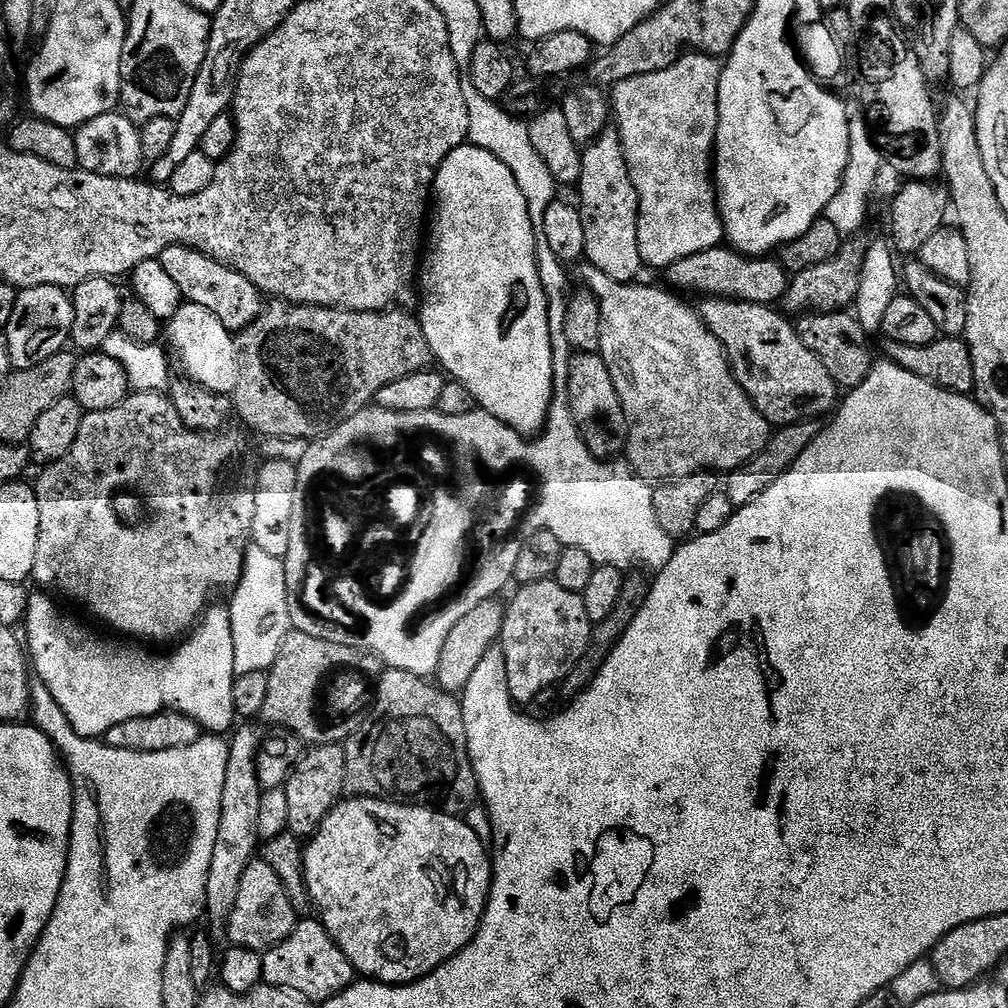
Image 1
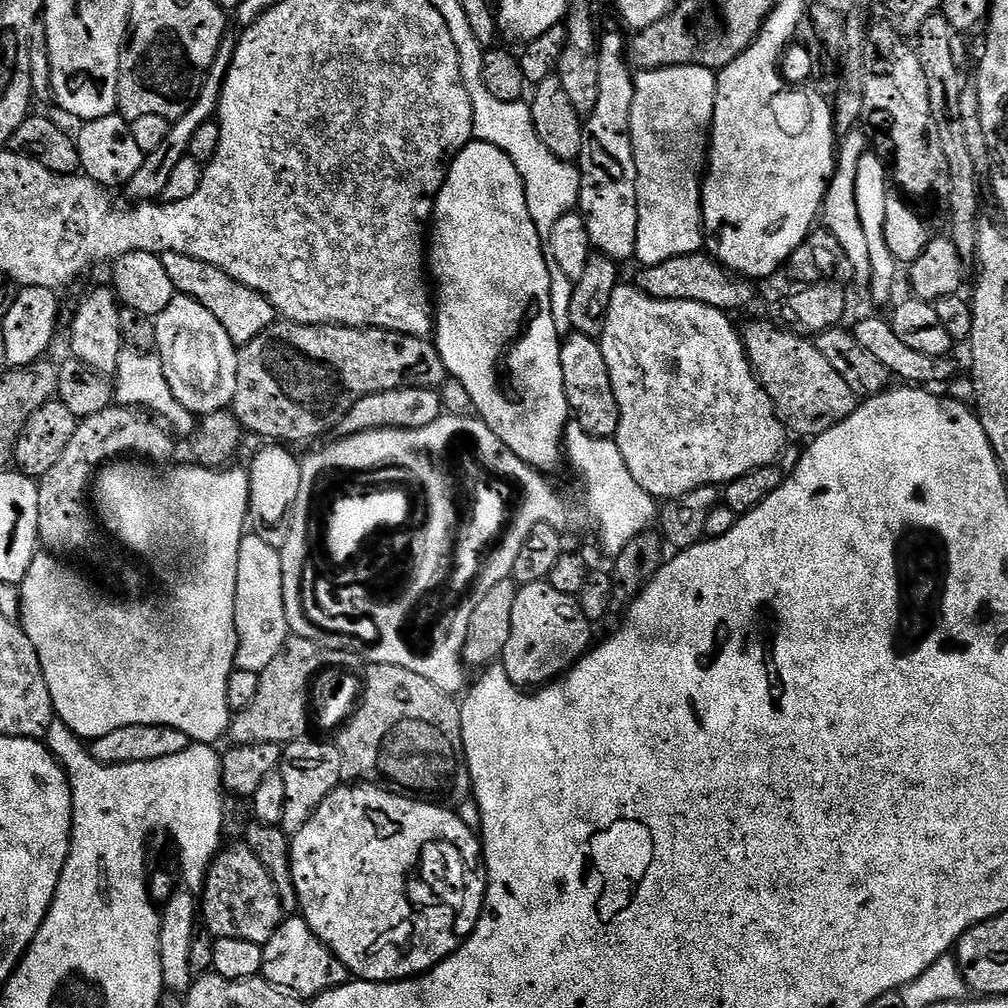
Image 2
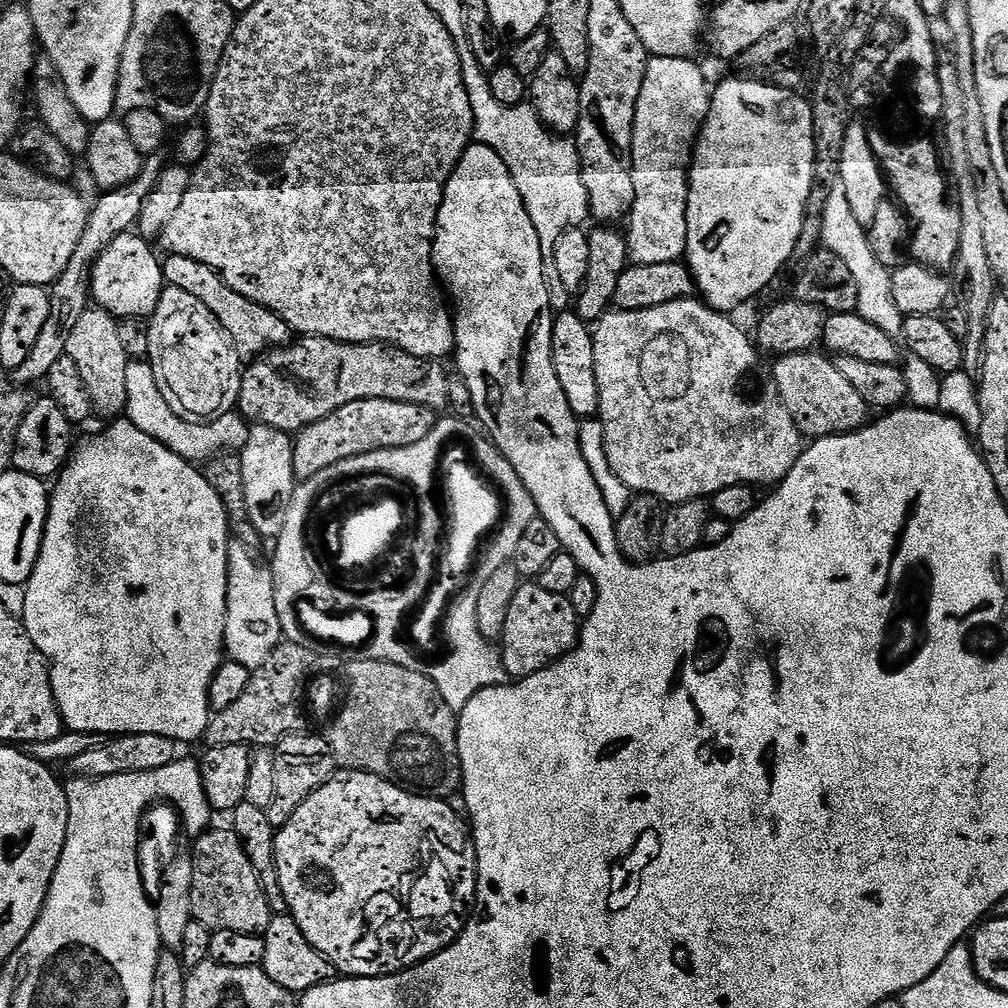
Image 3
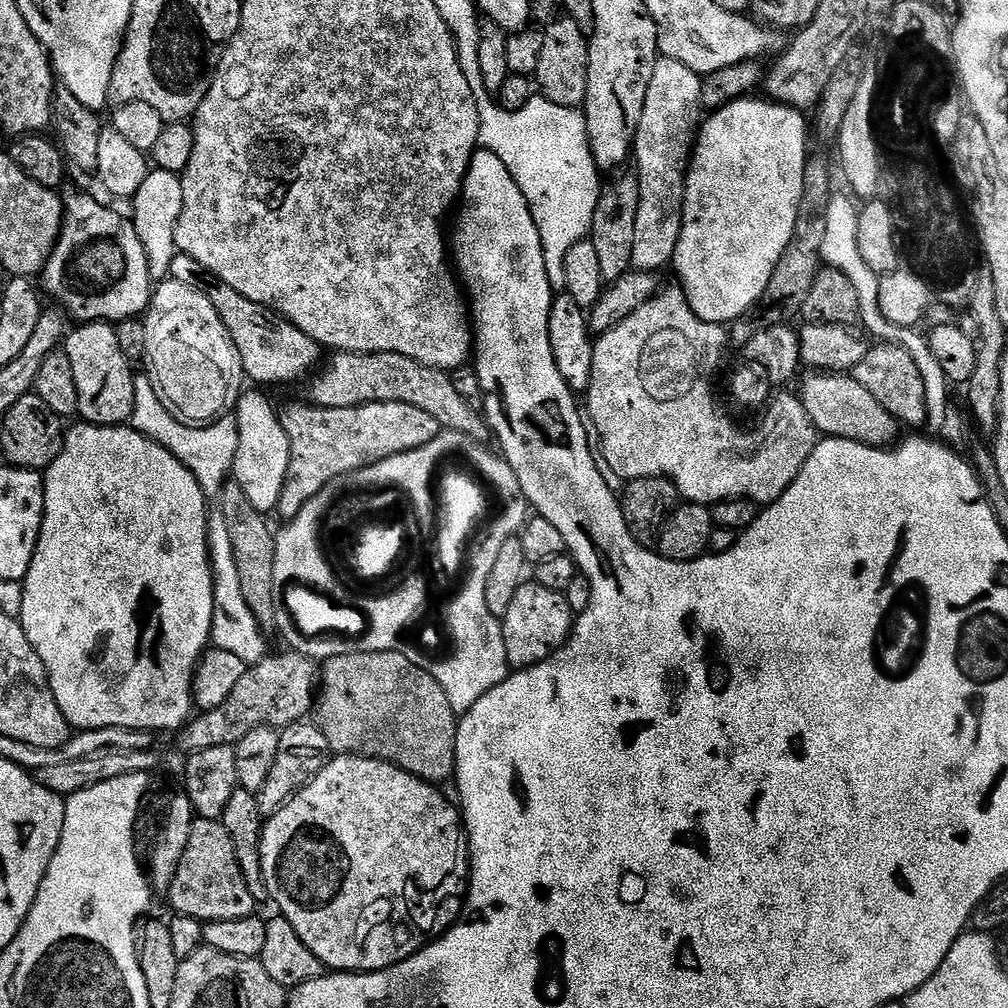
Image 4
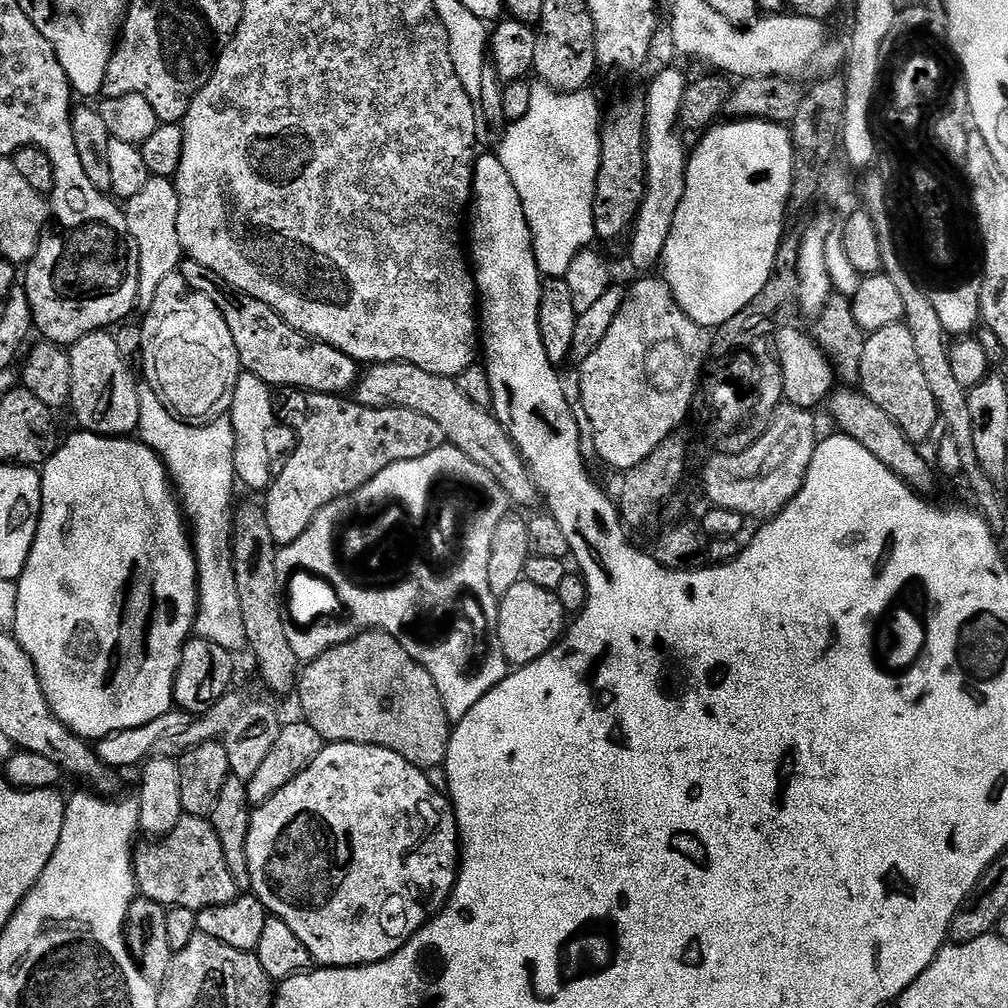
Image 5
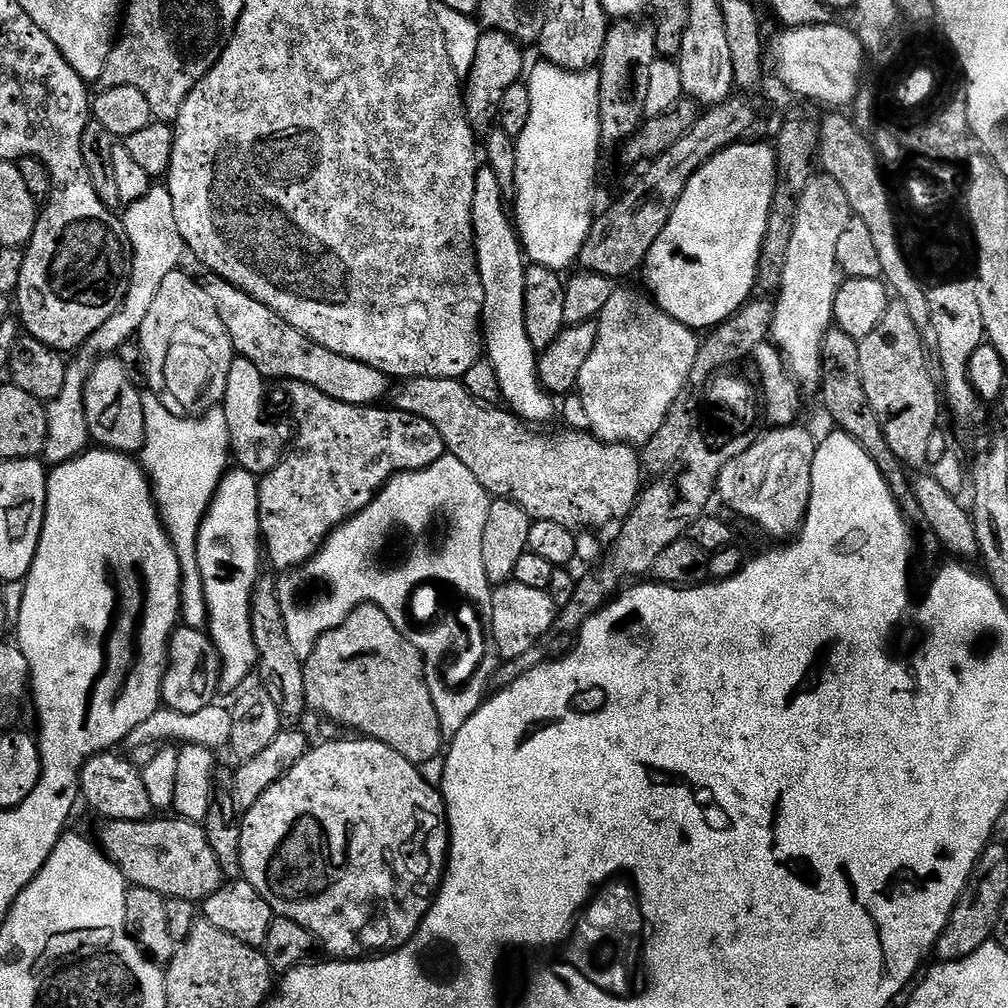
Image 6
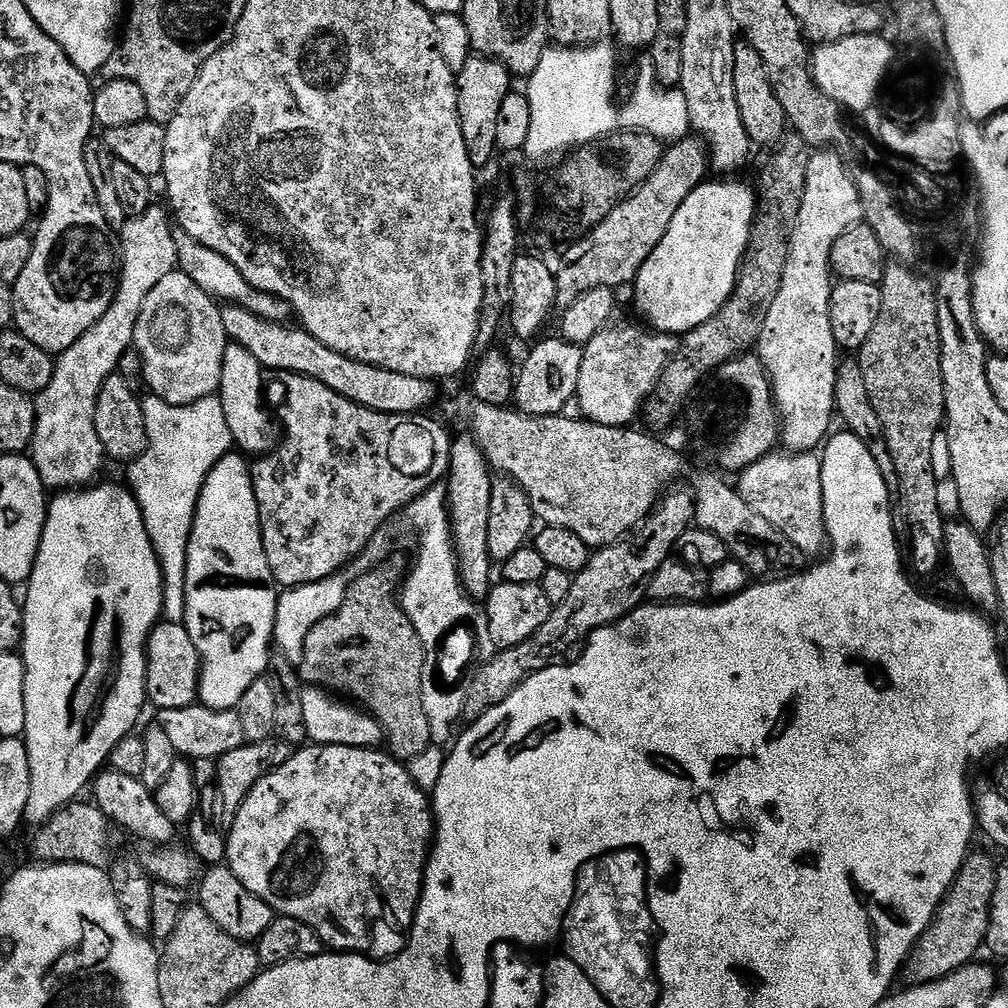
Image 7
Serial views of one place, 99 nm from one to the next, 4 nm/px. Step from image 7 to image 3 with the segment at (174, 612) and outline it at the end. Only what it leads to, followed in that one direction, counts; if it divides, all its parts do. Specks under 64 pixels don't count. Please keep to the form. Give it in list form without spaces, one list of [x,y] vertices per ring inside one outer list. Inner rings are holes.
[[[134,360],[129,363],[126,370],[126,398],[126,419],[138,426],[138,430],[150,434],[150,438],[162,442],[162,446],[174,450],[174,454],[178,454],[183,460],[207,462],[225,450],[235,449],[244,443],[246,420],[239,411],[233,410],[207,422],[178,418],[178,414],[170,410],[170,402],[162,398],[162,390],[158,390],[158,378],[154,378],[151,364],[145,361]],[[241,540],[228,541],[228,593],[226,594],[226,634],[224,651],[227,659],[250,669],[258,669],[282,643],[278,606],[274,606],[274,578],[271,567],[256,561],[257,553]]]

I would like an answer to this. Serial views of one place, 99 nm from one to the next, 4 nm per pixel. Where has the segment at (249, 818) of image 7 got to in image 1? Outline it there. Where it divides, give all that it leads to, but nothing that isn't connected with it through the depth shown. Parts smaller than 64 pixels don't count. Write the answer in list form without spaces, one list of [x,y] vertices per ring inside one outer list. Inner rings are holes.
[[[358,796],[355,798],[341,799],[340,803],[334,806],[334,810],[330,810],[330,814],[326,814],[326,818],[322,822],[322,826],[313,834],[307,843],[304,844],[304,884],[308,887],[308,893],[312,899],[312,907],[315,915],[318,917],[325,930],[330,934],[330,938],[334,938],[334,942],[342,950],[342,954],[346,954],[346,958],[350,958],[353,968],[361,977],[367,978],[373,982],[381,984],[413,984],[415,980],[420,980],[423,976],[428,976],[440,964],[445,964],[451,956],[458,955],[462,949],[467,946],[473,938],[476,937],[476,932],[480,929],[480,923],[484,917],[484,911],[488,905],[488,895],[492,889],[492,857],[489,849],[478,840],[478,835],[470,830],[470,826],[465,824],[463,819],[455,816],[448,816],[431,806],[421,806],[419,804],[406,804],[395,800],[375,800],[369,796]]]

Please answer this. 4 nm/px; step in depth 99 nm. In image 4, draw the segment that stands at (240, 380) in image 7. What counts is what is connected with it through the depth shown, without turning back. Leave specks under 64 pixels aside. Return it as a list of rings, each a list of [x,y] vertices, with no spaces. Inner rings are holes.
[[[245,391],[236,403],[234,415],[238,422],[238,454],[234,458],[231,475],[238,486],[250,498],[254,510],[265,514],[276,512],[282,498],[282,486],[290,466],[290,438],[280,425],[280,412],[266,397],[263,391]]]

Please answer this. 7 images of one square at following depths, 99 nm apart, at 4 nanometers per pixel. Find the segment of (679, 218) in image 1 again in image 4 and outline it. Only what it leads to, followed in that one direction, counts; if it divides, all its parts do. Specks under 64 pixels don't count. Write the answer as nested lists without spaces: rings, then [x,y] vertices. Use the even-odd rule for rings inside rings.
[[[667,58],[657,59],[654,66],[654,78],[650,78],[650,90],[646,90],[646,106],[642,110],[642,122],[636,131],[636,143],[634,145],[634,164],[636,160],[635,175],[640,177],[640,201],[638,202],[638,222],[634,222],[634,258],[632,268],[637,272],[659,273],[659,268],[664,268],[673,263],[676,259],[676,247],[678,238],[684,223],[682,214],[684,213],[684,187],[688,181],[688,170],[690,167],[690,157],[698,135],[698,129],[702,123],[702,76],[701,73],[690,70],[690,66],[682,66],[682,62],[674,62]]]

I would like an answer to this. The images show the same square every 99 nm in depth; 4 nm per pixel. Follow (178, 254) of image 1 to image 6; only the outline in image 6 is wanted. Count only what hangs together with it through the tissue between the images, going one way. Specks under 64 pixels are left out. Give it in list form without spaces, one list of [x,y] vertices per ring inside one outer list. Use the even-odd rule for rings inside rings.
[[[211,274],[205,277],[202,280],[204,289],[210,302],[214,302],[214,310],[218,310],[218,318],[222,318],[222,326],[226,326],[226,334],[230,334],[235,355],[254,362],[269,381],[309,384],[314,390],[322,390],[322,394],[347,404],[376,406],[383,401],[380,399],[388,392],[390,377],[382,374],[382,370],[374,370],[374,366],[366,366],[366,362],[354,362],[354,358],[342,358],[342,354],[318,346],[274,314],[270,306],[258,302],[229,280]]]

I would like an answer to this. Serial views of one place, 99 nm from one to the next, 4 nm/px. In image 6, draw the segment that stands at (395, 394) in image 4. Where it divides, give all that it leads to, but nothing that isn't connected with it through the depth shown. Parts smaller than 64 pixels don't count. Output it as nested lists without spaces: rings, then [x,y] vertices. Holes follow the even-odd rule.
[[[417,376],[403,381],[399,386],[401,388],[396,392],[395,411],[426,418],[426,422],[430,422],[430,426],[442,434],[447,455],[458,458],[462,466],[467,466],[470,474],[482,482],[489,496],[513,500],[533,520],[558,522],[558,526],[573,530],[596,530],[592,528],[623,521],[642,495],[640,452],[631,444],[607,444],[588,430],[564,432],[561,436],[552,436],[547,440],[540,433],[543,431],[522,422],[507,407],[478,403],[460,380]]]

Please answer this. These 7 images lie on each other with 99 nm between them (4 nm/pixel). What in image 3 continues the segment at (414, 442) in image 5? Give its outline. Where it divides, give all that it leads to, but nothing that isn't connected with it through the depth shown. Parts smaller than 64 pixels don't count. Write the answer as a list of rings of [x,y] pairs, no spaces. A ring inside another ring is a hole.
[[[366,398],[358,402],[346,402],[342,410],[326,414],[313,424],[307,424],[295,433],[292,449],[294,450],[294,470],[301,481],[308,480],[318,470],[346,462],[346,458],[361,456],[367,452],[377,452],[383,448],[401,448],[422,442],[426,434],[434,430],[438,416],[426,406],[394,402],[382,398]]]

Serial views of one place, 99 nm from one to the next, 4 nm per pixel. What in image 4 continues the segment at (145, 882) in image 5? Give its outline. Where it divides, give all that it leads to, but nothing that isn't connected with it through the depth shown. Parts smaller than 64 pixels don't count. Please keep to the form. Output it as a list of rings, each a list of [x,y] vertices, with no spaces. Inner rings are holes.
[[[197,818],[192,823],[186,854],[182,854],[182,862],[178,862],[178,874],[174,878],[166,898],[172,902],[171,911],[175,915],[189,916],[204,924],[234,922],[236,918],[246,918],[257,911],[258,901],[254,898],[254,894],[250,894],[250,886],[246,886],[246,878],[242,878],[242,866],[238,866],[238,854],[234,854],[234,842],[221,821]]]

